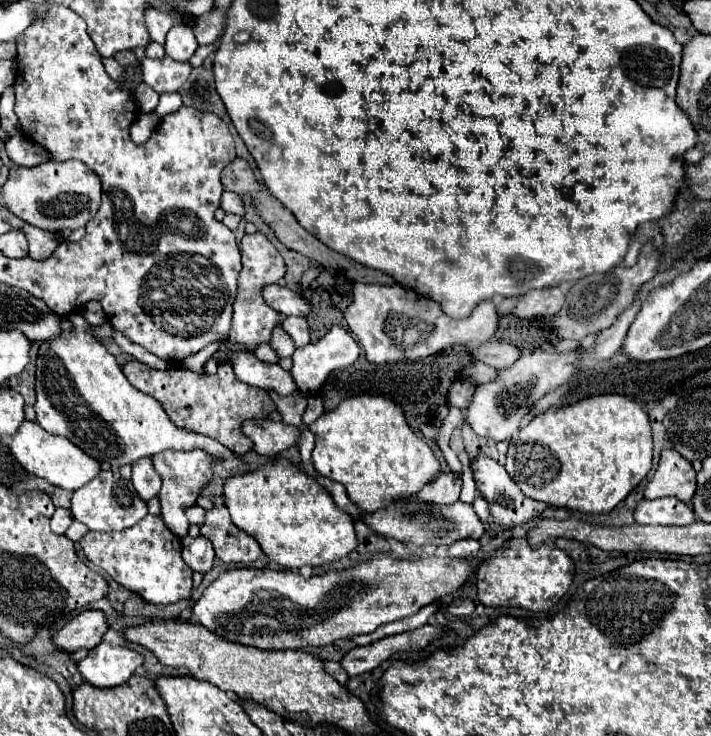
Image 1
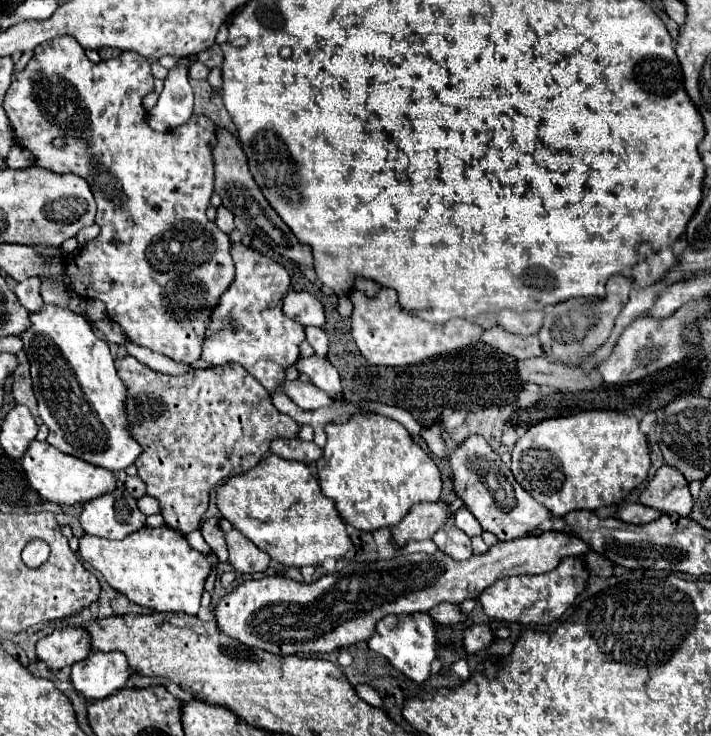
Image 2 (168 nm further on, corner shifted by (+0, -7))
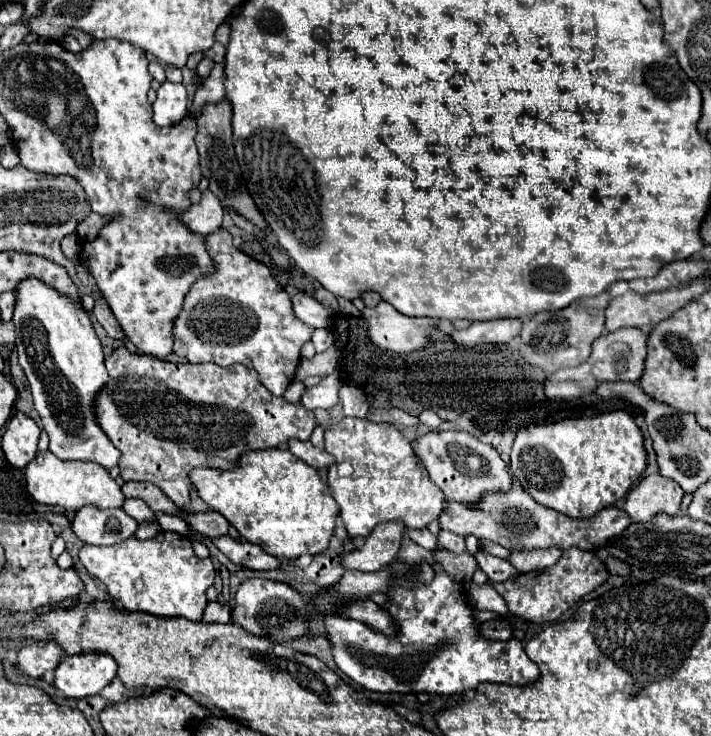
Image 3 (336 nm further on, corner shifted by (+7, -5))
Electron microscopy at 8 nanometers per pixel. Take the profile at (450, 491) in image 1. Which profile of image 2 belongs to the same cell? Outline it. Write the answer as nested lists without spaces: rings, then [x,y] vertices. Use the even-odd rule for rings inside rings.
[[[418,503],[396,527],[392,527],[392,537],[398,545],[404,545],[408,539],[432,539],[436,529],[444,525],[448,517],[448,503]]]

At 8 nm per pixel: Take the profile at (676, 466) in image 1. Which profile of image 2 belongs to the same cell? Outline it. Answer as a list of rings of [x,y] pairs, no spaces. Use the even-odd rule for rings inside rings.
[[[664,463],[656,471],[654,479],[644,487],[640,503],[646,507],[654,507],[662,513],[678,513],[686,517],[694,505],[694,499],[690,495],[686,477]]]

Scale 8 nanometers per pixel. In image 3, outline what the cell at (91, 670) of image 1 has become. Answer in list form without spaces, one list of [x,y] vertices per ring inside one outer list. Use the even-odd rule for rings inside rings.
[[[81,653],[63,657],[55,669],[53,685],[65,697],[83,699],[101,693],[115,677],[117,663],[105,653]]]

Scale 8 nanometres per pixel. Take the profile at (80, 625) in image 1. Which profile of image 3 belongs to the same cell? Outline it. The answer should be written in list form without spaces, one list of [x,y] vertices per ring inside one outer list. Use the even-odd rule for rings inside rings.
[[[39,641],[39,643],[33,643],[33,645],[25,645],[19,655],[17,655],[17,669],[27,675],[27,677],[41,677],[45,675],[45,671],[53,671],[55,665],[59,665],[63,657],[63,649],[53,643],[53,641]]]

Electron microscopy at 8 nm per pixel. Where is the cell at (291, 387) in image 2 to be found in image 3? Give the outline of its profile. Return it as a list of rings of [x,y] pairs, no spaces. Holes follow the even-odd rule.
[[[331,373],[323,377],[323,381],[315,387],[309,387],[305,395],[301,397],[301,403],[305,409],[331,409],[339,403],[339,389],[343,385],[343,379],[339,373]]]

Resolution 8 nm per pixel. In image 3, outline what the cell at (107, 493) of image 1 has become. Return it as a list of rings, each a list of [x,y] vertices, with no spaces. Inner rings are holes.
[[[83,507],[73,519],[73,533],[89,545],[115,545],[135,535],[137,521],[123,509],[99,511],[97,507]]]

